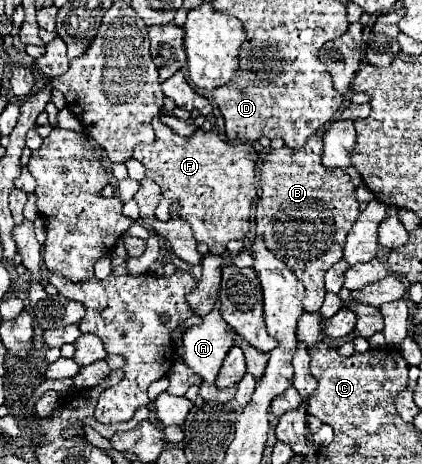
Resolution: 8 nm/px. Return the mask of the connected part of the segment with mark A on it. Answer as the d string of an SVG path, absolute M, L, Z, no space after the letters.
M219 300L203 318L201 326L193 326L183 334L183 362L201 376L203 382L215 384L219 368L233 346L233 330L219 314Z

